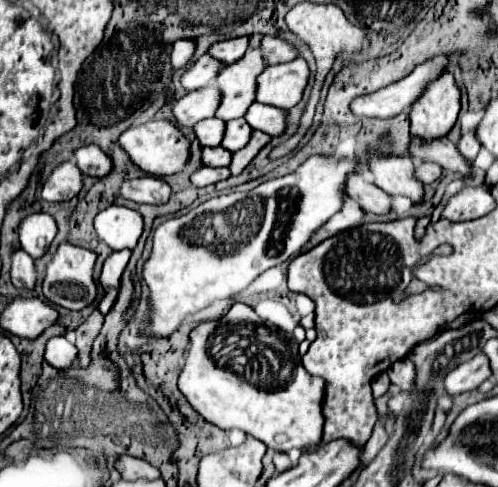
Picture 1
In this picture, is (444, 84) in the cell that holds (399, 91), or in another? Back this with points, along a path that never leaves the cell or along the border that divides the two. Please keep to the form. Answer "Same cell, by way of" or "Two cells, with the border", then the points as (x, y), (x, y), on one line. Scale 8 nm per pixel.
Two cells, with the border (408, 113), (415, 99), (418, 99), (425, 90), (426, 84), (438, 78), (444, 66)

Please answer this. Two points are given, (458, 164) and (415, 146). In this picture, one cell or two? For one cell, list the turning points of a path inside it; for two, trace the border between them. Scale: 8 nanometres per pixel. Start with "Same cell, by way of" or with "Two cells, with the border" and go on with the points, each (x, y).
Same cell, by way of (415, 147)

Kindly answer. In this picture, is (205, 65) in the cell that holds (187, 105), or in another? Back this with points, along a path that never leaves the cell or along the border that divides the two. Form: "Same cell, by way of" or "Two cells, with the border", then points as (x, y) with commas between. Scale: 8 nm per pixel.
Two cells, with the border (188, 91), (199, 90), (200, 88), (205, 88), (206, 86), (214, 84)

